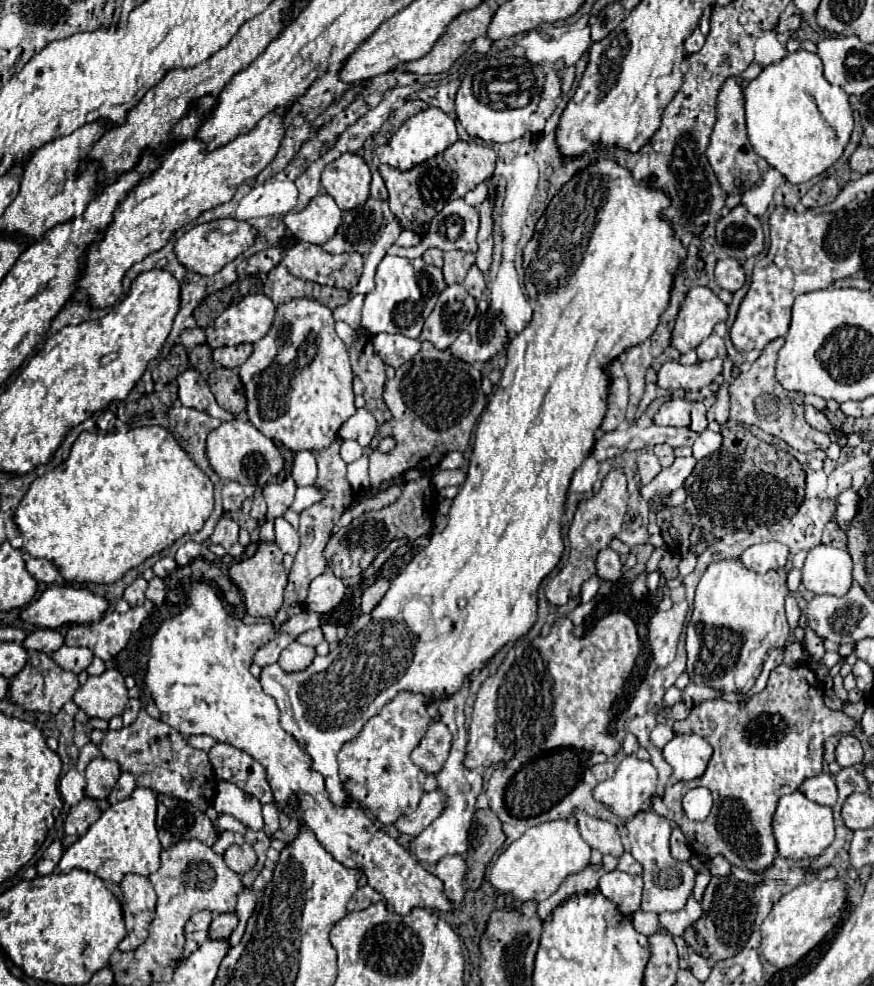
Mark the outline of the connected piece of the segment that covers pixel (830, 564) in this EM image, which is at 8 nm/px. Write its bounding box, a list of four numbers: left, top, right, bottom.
[803,545,851,595]

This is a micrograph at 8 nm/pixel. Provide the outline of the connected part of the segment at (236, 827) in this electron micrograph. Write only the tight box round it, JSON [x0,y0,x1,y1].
[215,815,247,835]

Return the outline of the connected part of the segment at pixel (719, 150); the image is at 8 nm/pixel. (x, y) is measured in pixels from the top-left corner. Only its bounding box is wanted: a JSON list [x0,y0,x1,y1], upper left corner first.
[707,77,771,195]

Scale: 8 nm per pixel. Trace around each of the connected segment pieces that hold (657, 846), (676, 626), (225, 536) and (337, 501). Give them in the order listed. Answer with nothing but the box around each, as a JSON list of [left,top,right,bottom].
[[619,809,695,913],[649,601,687,667],[211,515,239,549],[273,439,353,625]]

